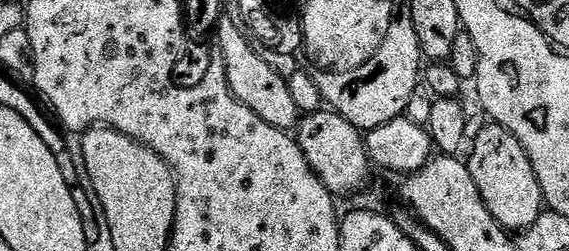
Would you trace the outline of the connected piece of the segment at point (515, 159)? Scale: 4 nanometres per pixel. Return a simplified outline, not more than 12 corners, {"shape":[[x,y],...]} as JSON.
{"shape":[[487,124],[466,158],[494,220],[530,228],[545,209],[526,148]]}

